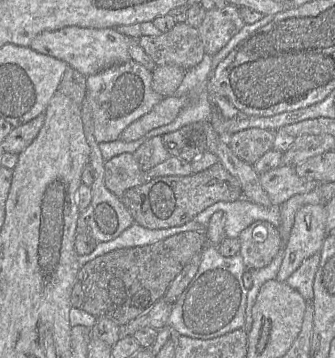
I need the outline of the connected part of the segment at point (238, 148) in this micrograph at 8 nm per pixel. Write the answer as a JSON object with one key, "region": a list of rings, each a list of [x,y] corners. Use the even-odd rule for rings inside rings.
{"region":[[[248,128],[226,137],[232,152],[251,165],[273,148],[274,138],[275,131],[262,128]]]}

